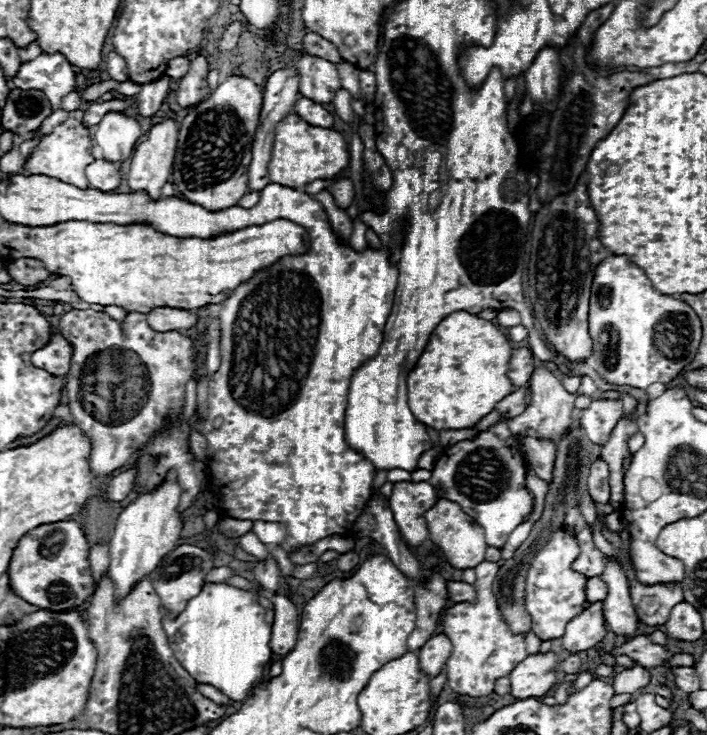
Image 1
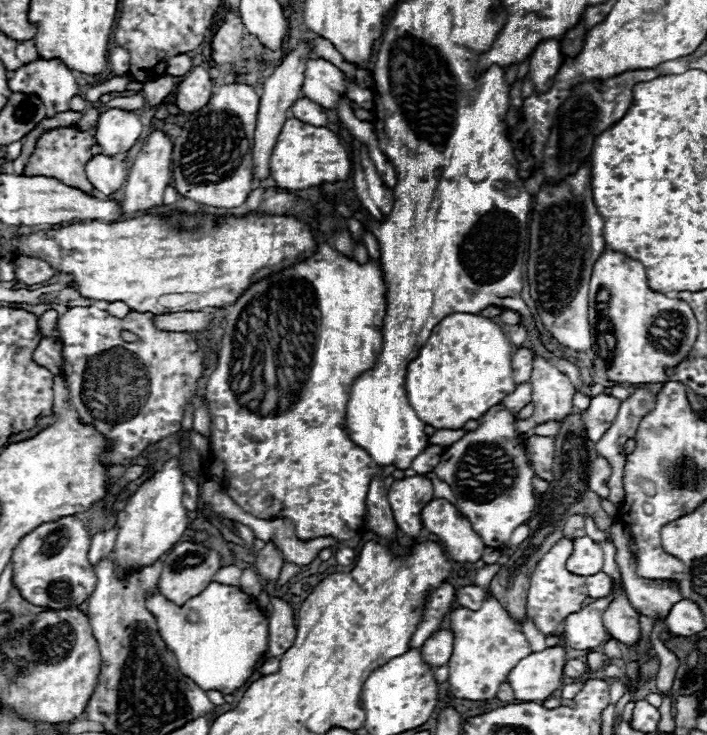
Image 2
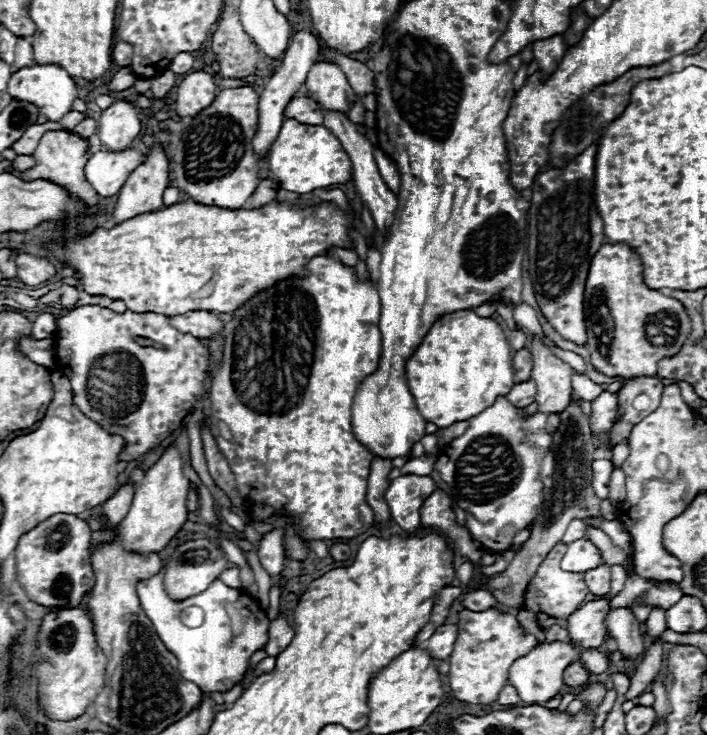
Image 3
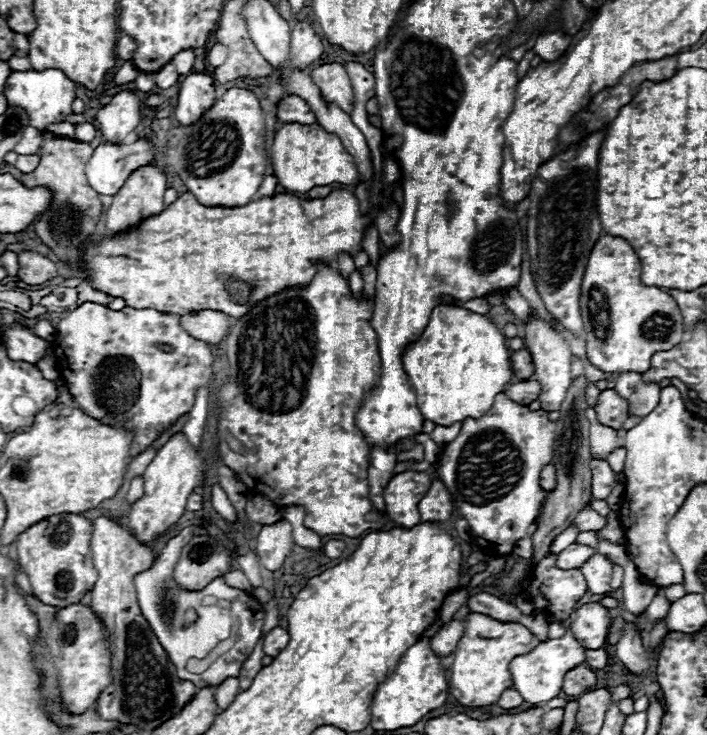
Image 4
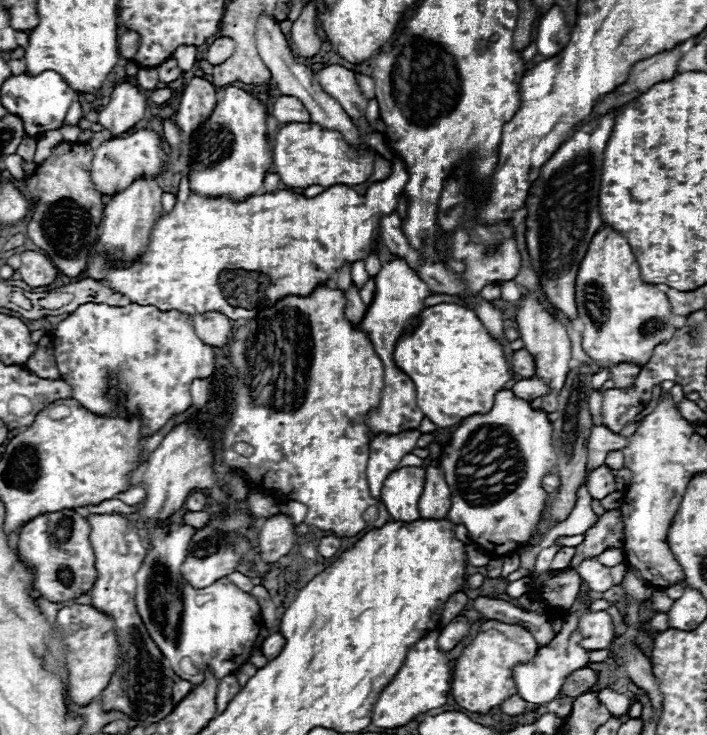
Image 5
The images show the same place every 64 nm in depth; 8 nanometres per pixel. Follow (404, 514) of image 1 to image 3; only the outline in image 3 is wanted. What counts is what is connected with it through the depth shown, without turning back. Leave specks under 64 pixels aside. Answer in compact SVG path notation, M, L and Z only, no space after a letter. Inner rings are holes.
M406 474L394 478L386 490L386 502L390 506L392 520L400 528L416 532L420 528L420 508L434 488L436 484L430 476Z

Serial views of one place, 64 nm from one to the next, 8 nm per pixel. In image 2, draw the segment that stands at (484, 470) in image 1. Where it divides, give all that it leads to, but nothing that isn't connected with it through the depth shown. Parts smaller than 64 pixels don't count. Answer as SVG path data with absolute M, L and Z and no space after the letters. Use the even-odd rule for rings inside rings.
M500 404L484 414L478 430L468 432L442 452L434 474L452 488L458 510L472 522L482 542L490 548L502 550L510 534L534 516L538 504L530 484L534 470L514 428L514 416Z

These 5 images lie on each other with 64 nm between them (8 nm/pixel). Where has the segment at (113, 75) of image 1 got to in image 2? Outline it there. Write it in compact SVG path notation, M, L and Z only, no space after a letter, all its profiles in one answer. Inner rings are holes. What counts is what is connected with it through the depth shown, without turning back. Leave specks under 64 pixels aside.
M112 48L108 52L108 62L114 76L128 74L128 52L124 48Z

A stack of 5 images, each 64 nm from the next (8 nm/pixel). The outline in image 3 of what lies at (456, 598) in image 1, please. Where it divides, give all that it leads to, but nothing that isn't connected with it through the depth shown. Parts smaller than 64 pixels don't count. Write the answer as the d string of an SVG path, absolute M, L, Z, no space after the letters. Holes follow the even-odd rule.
M470 590L462 596L462 606L474 612L480 612L480 610L486 610L488 606L498 606L498 602L486 590Z

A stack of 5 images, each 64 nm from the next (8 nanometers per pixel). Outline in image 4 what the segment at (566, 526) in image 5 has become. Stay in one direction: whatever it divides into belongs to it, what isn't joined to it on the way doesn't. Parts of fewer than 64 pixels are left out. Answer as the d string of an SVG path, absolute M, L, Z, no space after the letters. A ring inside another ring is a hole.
M587 506L584 509L584 512L580 512L580 514L576 516L576 520L574 520L572 524L574 524L574 526L578 526L578 530L580 530L580 532L600 530L600 528L604 528L604 526L606 526L606 518L604 518L604 516L600 516L600 514L596 514L590 506Z

